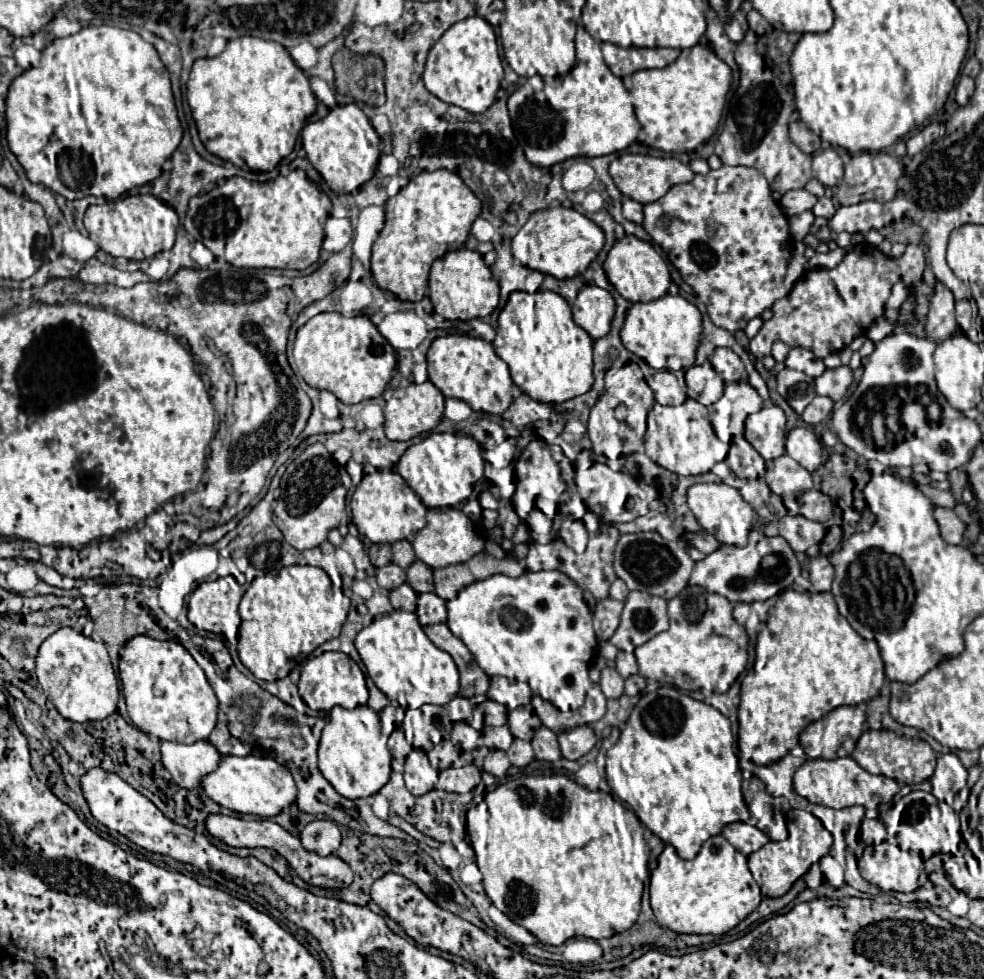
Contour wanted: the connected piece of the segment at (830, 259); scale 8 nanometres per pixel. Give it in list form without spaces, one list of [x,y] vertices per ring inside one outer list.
[[[838,247],[834,251],[830,251],[830,253],[816,253],[808,263],[810,263],[812,269],[814,267],[828,267],[828,269],[832,269],[832,267],[836,267],[842,261],[842,257],[846,255],[848,249],[850,247]]]

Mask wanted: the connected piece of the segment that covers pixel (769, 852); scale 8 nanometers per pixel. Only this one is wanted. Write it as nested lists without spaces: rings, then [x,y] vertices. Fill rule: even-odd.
[[[788,811],[786,815],[786,825],[790,829],[788,839],[778,841],[778,843],[766,843],[762,849],[756,853],[748,855],[748,869],[754,875],[756,883],[760,885],[762,893],[766,897],[780,897],[784,895],[796,879],[800,879],[812,863],[820,861],[824,855],[828,855],[832,847],[832,835],[824,829],[820,819],[816,819],[808,811]]]

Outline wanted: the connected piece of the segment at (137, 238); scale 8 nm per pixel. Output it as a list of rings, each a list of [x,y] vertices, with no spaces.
[[[126,195],[104,205],[90,205],[84,215],[84,227],[90,233],[90,239],[108,255],[144,261],[160,251],[172,249],[178,215],[170,205],[154,195]]]

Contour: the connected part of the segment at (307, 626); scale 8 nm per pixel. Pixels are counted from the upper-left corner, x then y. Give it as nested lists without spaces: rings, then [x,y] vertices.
[[[292,565],[280,569],[278,575],[256,577],[240,601],[242,623],[238,629],[238,657],[242,665],[252,671],[254,677],[264,681],[282,679],[296,665],[304,663],[316,647],[340,635],[348,609],[350,609],[350,599],[344,597],[342,587],[334,587],[330,577],[320,567]]]

